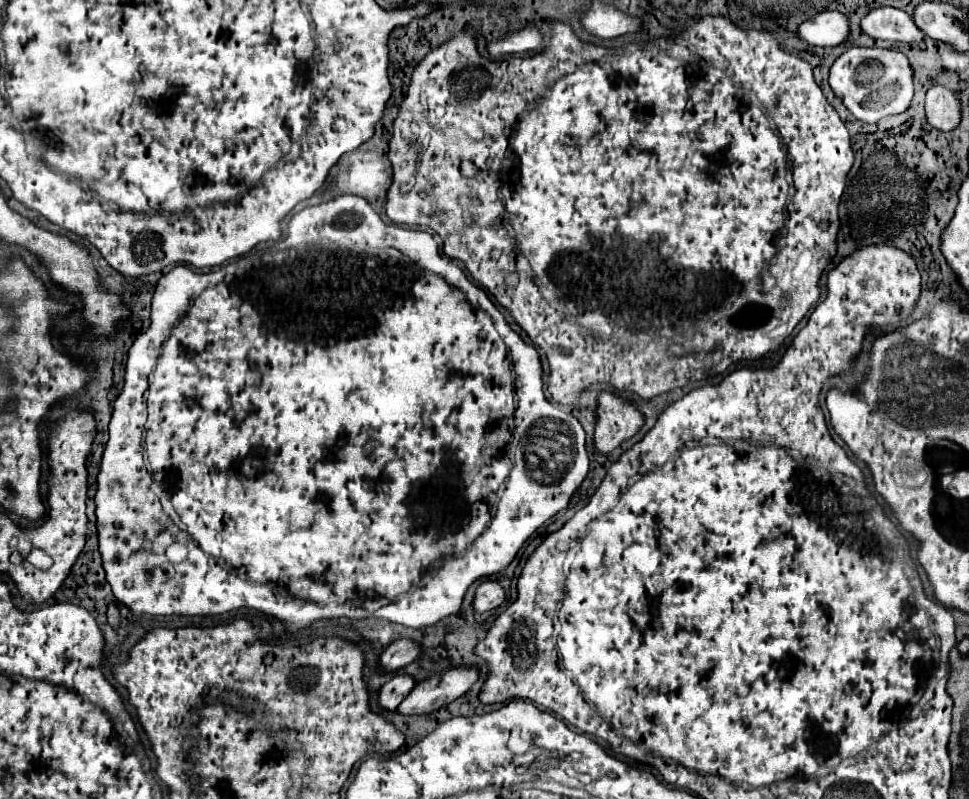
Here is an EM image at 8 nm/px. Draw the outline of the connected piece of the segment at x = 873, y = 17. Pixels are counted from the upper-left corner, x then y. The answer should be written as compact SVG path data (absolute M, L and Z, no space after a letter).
M880 6L872 8L862 20L860 28L864 34L876 40L888 40L888 42L908 42L908 44L922 44L922 32L912 22L912 18L892 6Z

